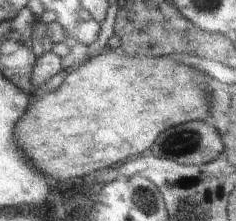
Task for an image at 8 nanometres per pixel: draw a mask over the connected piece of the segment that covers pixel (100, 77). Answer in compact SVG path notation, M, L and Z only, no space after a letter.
M107 46L99 55L70 68L55 93L34 101L28 107L16 131L18 147L42 173L50 177L54 175L54 179L76 179L118 161L126 161L128 153L138 155L148 151L156 137L168 127L209 120L209 89L204 81L208 74L192 65L178 63L172 55L168 56L117 55Z

